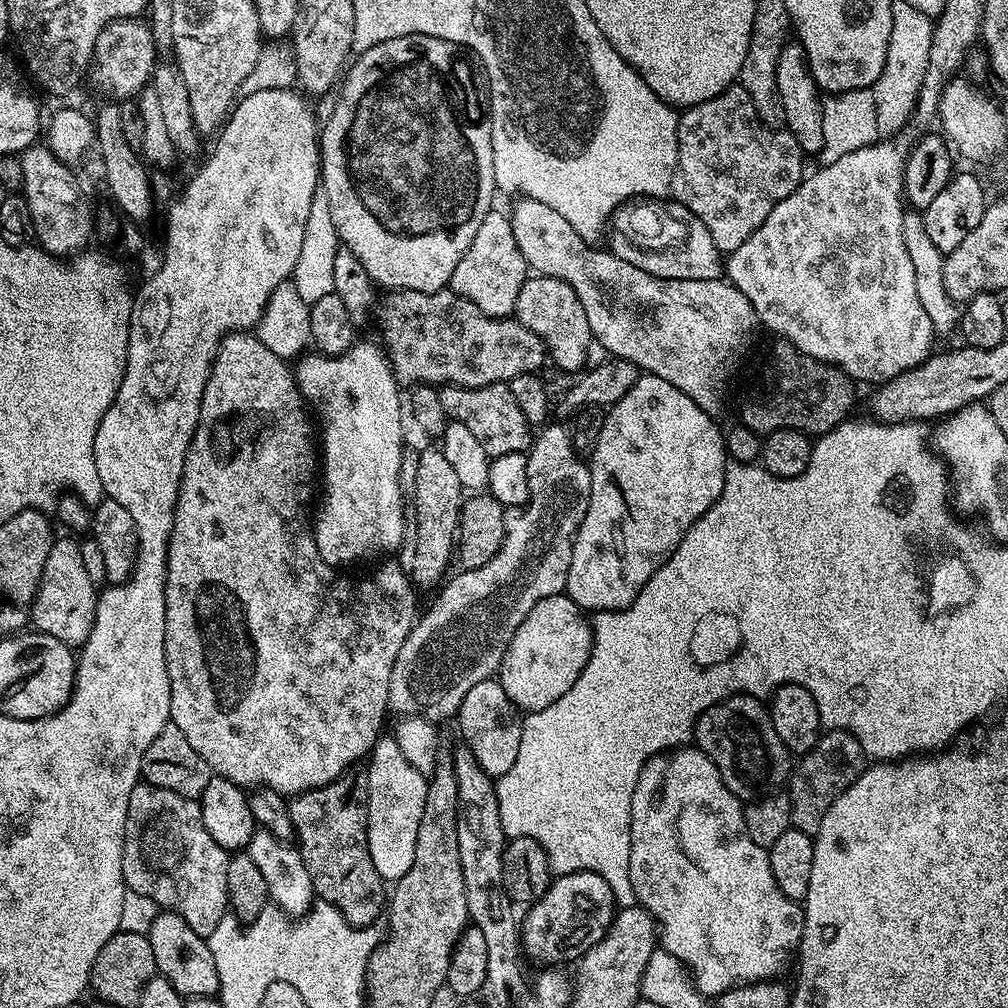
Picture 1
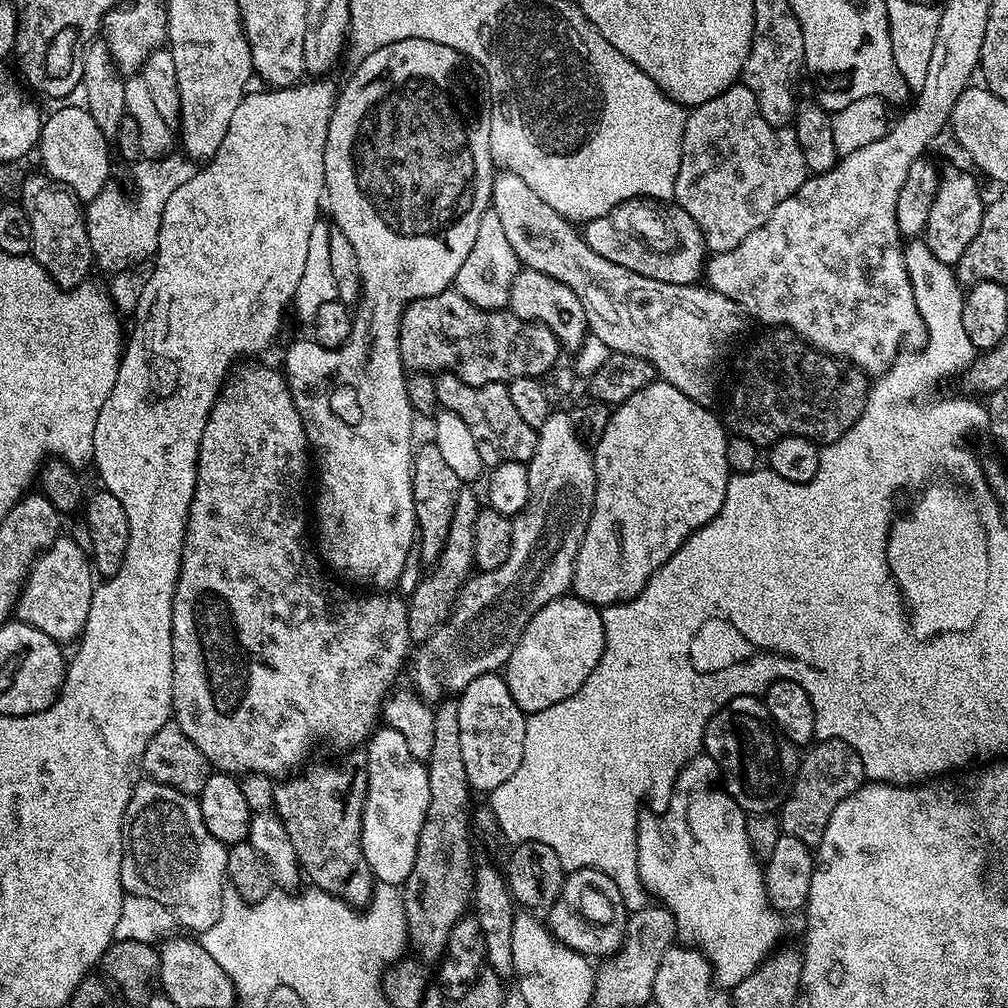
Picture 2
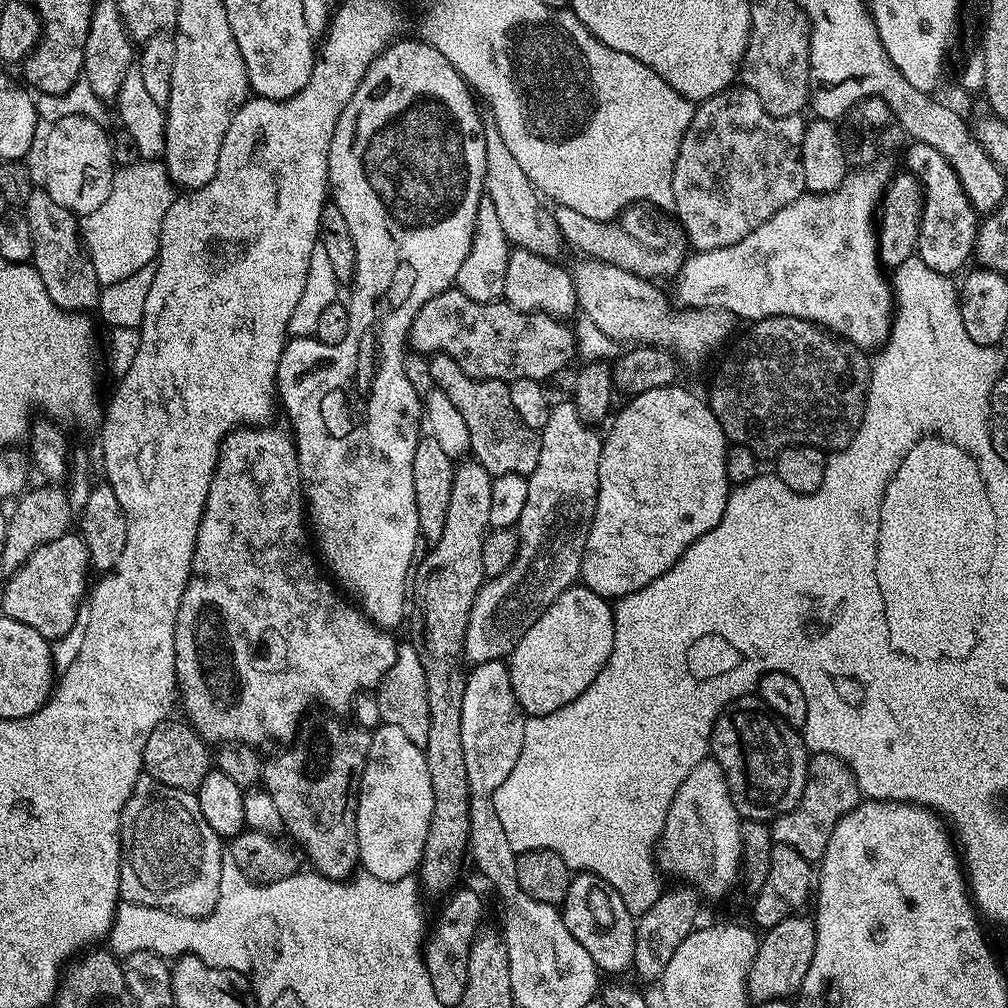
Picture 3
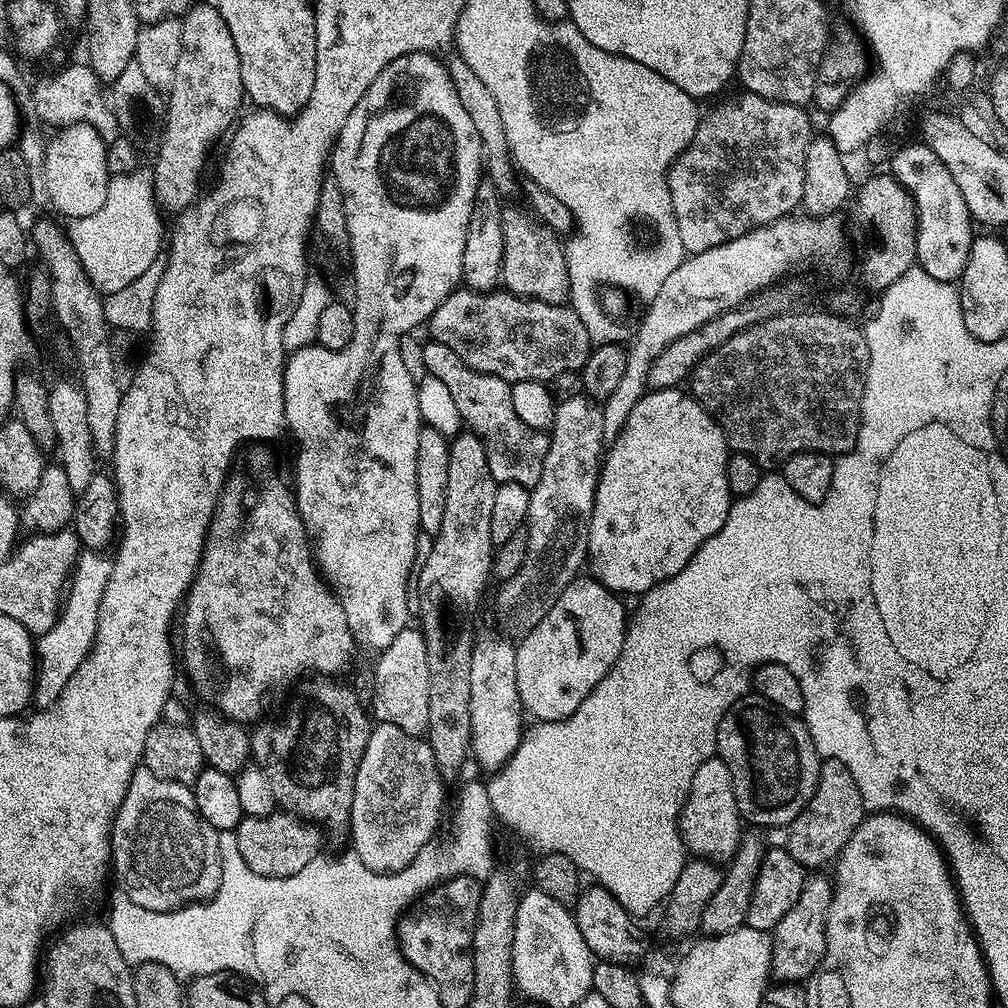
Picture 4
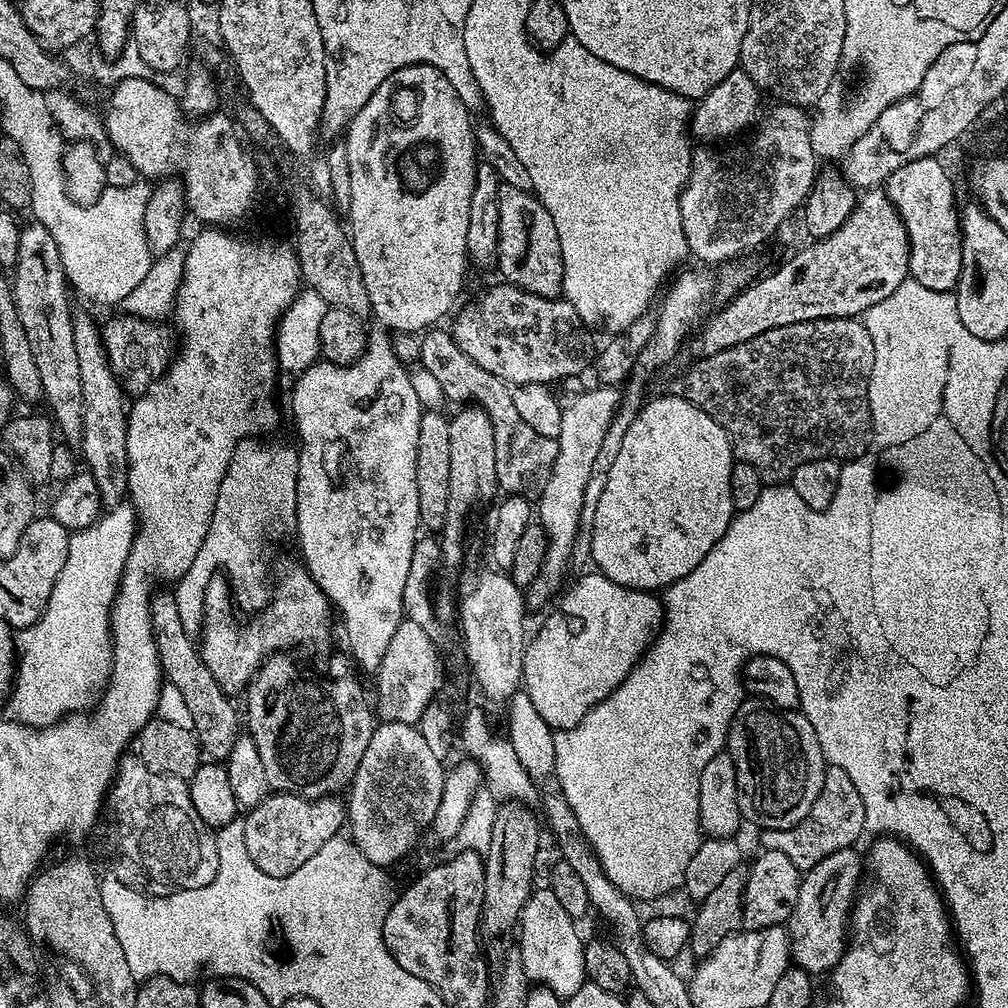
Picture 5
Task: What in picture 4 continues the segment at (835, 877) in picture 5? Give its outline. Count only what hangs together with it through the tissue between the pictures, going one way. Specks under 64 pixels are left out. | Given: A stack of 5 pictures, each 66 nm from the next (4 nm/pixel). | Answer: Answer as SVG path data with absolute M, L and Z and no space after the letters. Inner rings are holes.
M812 874L802 886L802 894L798 894L798 902L778 922L771 933L772 937L772 974L776 982L804 982L821 967L826 954L826 918L832 901L833 881L824 874Z

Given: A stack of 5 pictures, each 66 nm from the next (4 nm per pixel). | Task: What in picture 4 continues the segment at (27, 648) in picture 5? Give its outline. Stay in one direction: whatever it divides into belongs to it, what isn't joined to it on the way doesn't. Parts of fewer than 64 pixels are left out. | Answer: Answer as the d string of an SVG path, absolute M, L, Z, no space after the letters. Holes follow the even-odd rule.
M81 551L76 567L72 569L70 583L62 600L60 617L35 641L36 645L36 687L34 700L37 705L52 704L62 694L66 682L74 678L78 666L92 650L92 643L98 630L98 606L102 606L102 594L106 594L106 582L110 582L112 560L103 551Z

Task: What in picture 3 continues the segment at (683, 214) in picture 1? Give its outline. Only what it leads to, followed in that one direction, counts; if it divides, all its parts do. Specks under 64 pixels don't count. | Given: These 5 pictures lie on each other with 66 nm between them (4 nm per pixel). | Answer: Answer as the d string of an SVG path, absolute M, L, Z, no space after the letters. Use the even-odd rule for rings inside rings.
M556 204L551 213L565 245L584 252L582 254L585 257L616 265L644 279L675 277L688 257L690 246L687 236L675 219L670 216L668 218L648 206L650 205L636 204L627 207L613 221L586 218L578 210L561 204Z

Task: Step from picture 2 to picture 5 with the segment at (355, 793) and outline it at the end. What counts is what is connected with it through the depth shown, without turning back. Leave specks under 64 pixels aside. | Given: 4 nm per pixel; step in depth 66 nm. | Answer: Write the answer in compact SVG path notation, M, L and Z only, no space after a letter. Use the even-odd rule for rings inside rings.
M292 650L272 653L261 663L259 672L256 673L252 683L248 685L246 689L246 697L248 696L247 735L252 737L254 746L258 746L258 754L262 758L262 767L266 770L266 782L272 792L293 792L296 796L307 796L309 798L340 794L340 791L343 793L351 785L352 779L356 777L358 762L362 762L362 754L366 754L366 746L370 743L370 738L376 729L377 721L374 719L373 705L369 698L367 700L364 697L364 688L360 685L359 678L356 677L357 669L350 663L347 655L344 655L345 657L320 656L317 660L311 660L308 656L295 656L294 653L295 651Z

